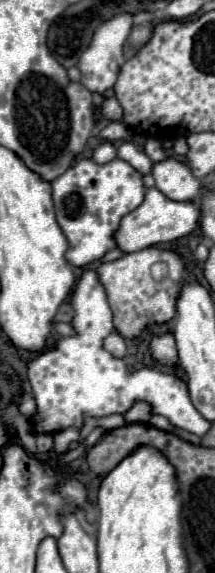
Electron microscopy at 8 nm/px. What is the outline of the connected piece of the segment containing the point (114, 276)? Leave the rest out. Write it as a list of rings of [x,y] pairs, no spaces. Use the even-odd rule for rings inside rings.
[[[147,247],[137,253],[127,253],[111,263],[101,263],[97,267],[97,277],[107,291],[107,301],[113,311],[113,323],[119,335],[125,339],[137,337],[149,323],[169,323],[175,317],[175,301],[179,289],[185,281],[185,265],[179,255],[159,247]],[[167,263],[167,273],[173,285],[153,285],[151,265]]]

